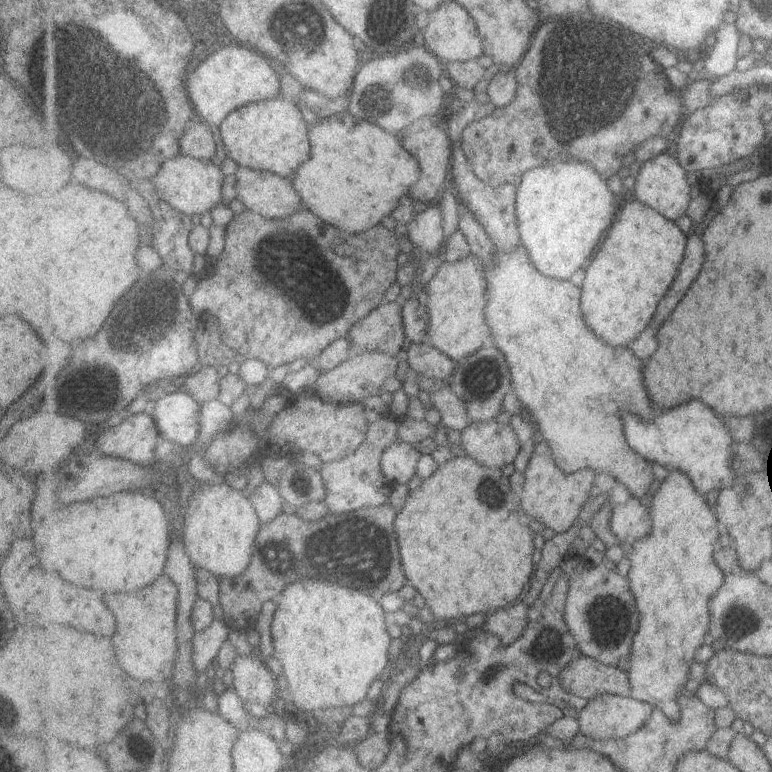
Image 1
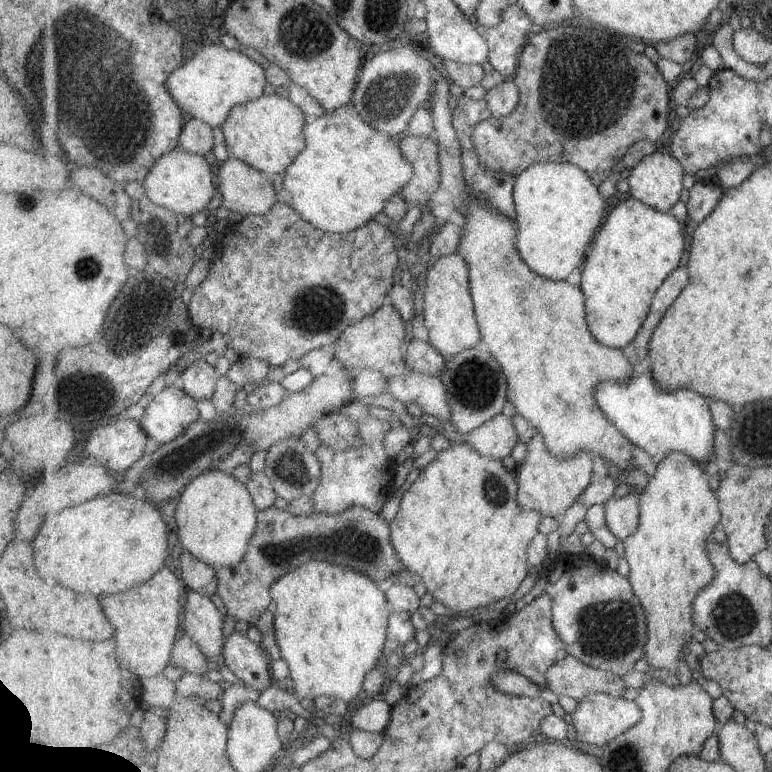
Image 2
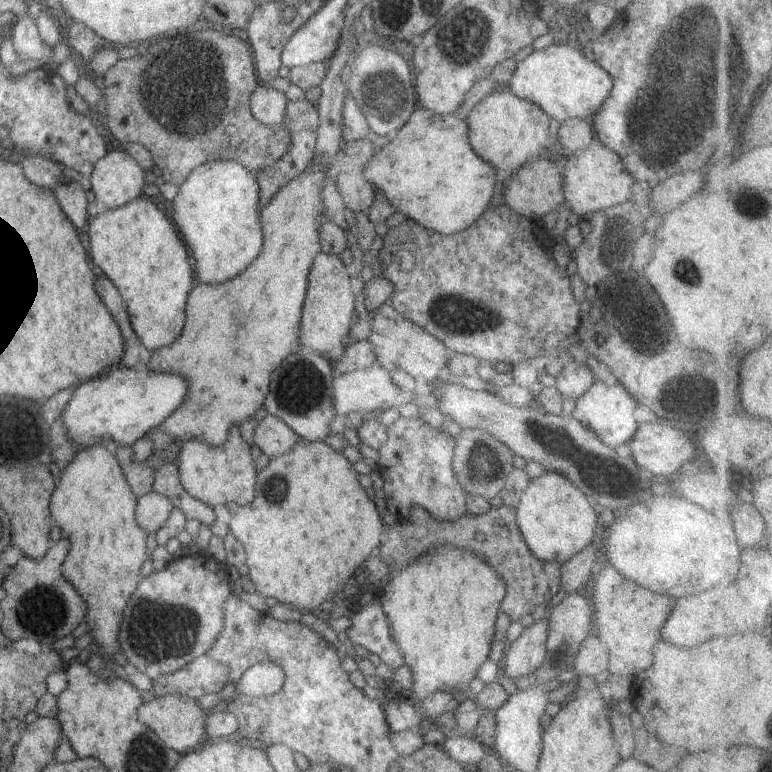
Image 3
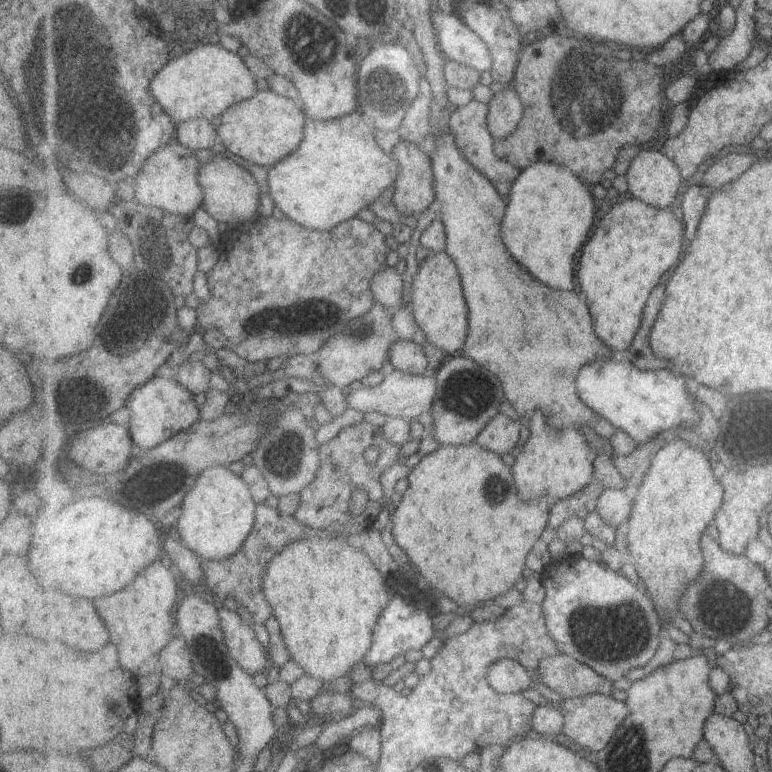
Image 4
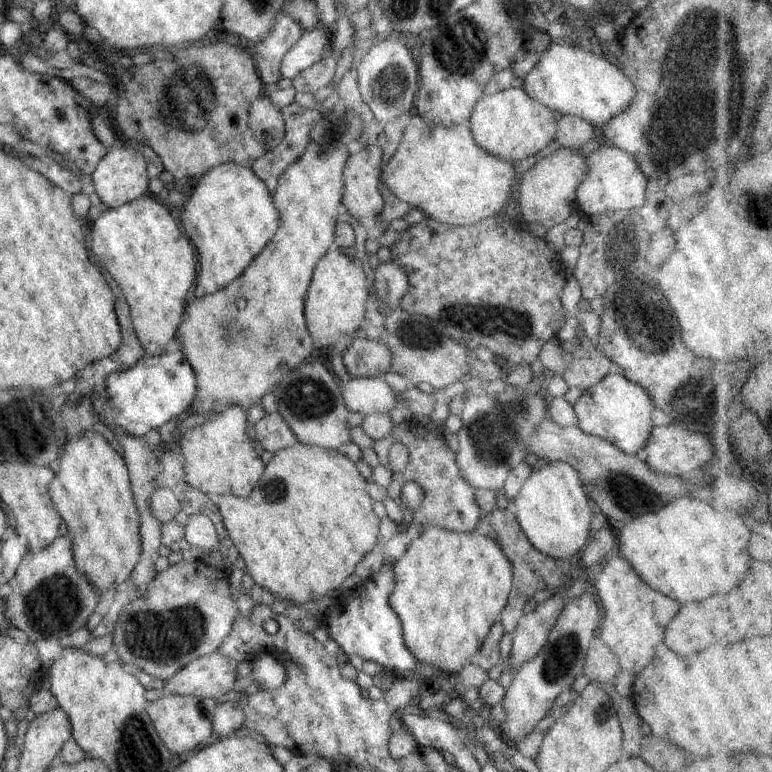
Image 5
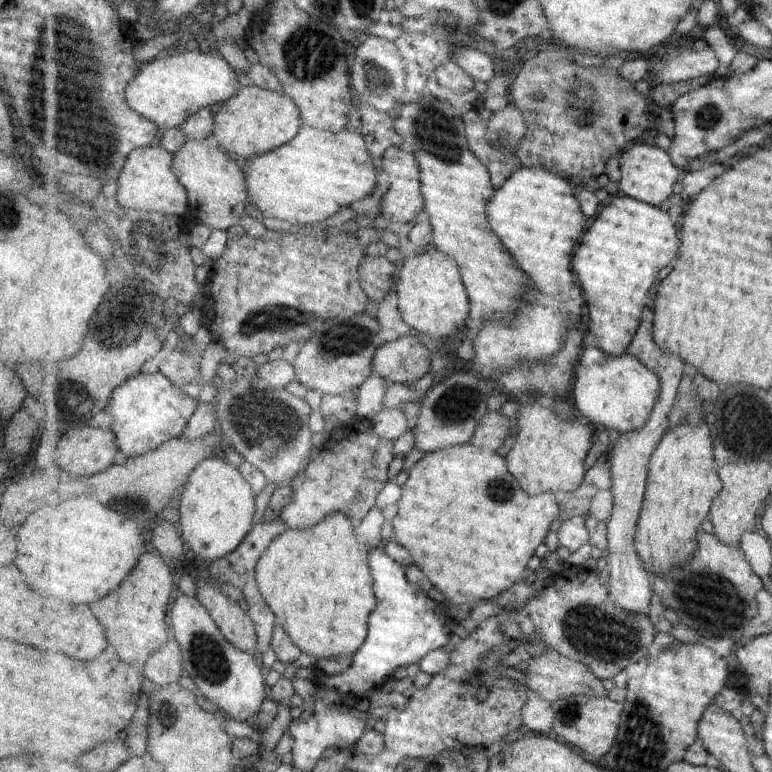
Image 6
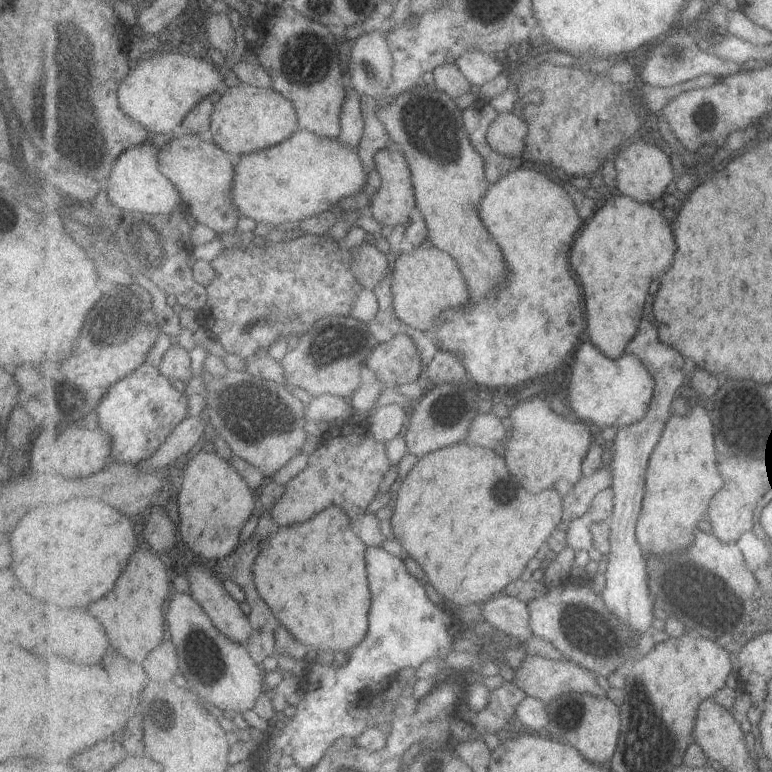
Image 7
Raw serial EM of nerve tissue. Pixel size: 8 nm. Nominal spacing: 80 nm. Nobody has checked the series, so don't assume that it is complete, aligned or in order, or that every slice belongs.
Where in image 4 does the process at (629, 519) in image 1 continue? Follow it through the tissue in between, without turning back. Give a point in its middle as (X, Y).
(616, 506)

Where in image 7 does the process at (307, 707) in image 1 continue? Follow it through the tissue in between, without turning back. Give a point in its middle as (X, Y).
(315, 576)

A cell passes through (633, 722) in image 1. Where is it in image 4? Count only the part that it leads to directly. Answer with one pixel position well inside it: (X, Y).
(592, 721)

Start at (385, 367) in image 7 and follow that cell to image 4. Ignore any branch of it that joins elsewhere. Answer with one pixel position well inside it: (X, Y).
(408, 357)

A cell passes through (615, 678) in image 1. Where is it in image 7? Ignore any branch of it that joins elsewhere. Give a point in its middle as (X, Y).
(541, 678)

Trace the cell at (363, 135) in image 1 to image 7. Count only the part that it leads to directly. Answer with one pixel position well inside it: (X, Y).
(306, 176)

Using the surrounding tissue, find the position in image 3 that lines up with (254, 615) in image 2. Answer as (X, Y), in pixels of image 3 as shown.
(517, 615)

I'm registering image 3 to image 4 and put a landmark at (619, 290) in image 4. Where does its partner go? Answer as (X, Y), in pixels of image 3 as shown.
(152, 290)

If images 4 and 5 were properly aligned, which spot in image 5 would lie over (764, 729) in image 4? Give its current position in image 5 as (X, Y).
(7, 729)

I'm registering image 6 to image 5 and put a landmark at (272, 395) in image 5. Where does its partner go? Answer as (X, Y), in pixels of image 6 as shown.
(499, 395)

